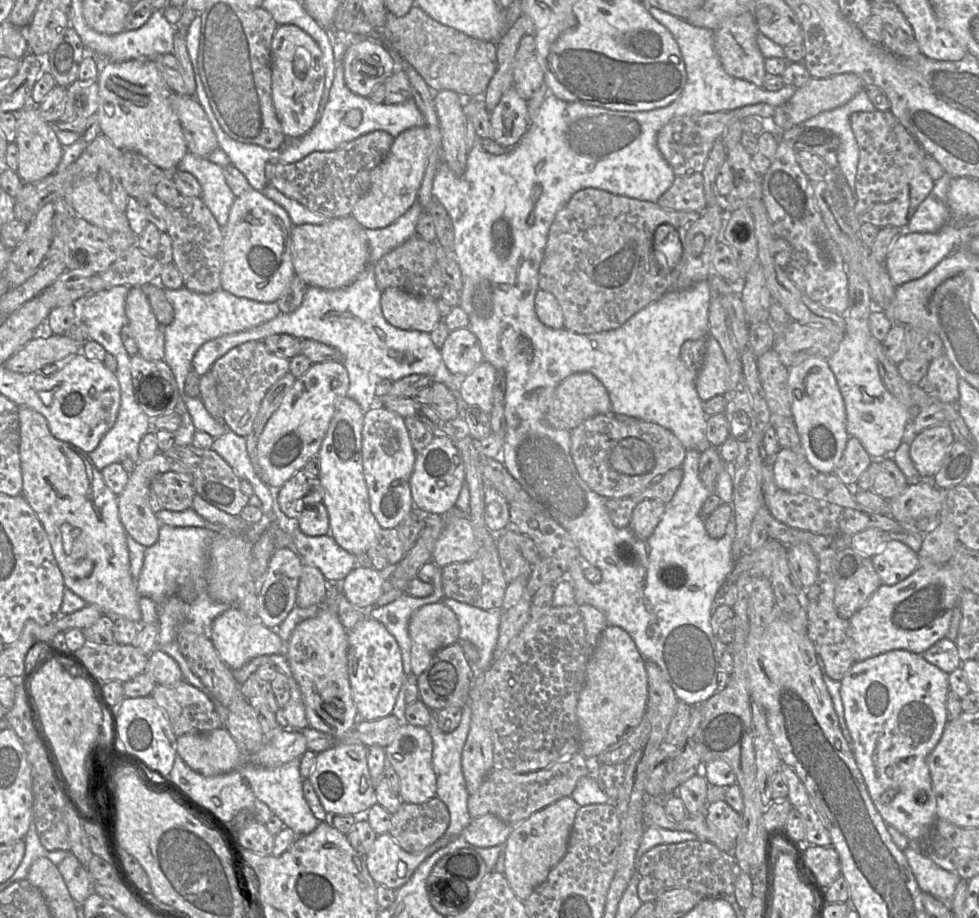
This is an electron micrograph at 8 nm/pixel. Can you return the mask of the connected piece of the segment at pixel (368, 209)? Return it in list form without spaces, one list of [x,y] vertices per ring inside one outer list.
[[[426,126],[410,128],[395,137],[384,160],[371,170],[369,190],[356,202],[351,216],[366,229],[379,229],[403,215],[417,200],[429,147],[430,135]]]

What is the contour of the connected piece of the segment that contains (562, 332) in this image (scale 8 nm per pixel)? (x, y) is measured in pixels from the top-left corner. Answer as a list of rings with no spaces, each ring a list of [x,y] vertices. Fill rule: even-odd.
[[[656,7],[647,8],[649,10],[649,13],[653,16],[653,18],[655,18],[658,22],[664,25],[672,33],[679,45],[680,51],[685,61],[687,72],[686,85],[680,96],[674,102],[663,108],[653,109],[649,111],[630,112],[609,110],[606,108],[584,105],[577,102],[568,102],[561,100],[557,98],[555,95],[549,93],[549,95],[542,103],[536,118],[530,123],[527,132],[524,134],[521,141],[516,146],[506,147],[512,149],[507,149],[507,152],[502,155],[493,155],[484,150],[480,144],[476,143],[471,148],[471,150],[468,151],[467,167],[466,172],[463,176],[459,177],[455,175],[450,170],[448,165],[444,161],[442,161],[437,168],[432,184],[433,197],[438,199],[439,202],[445,207],[453,224],[454,250],[452,251],[452,256],[457,260],[460,266],[463,280],[463,287],[460,291],[459,305],[467,313],[469,317],[468,328],[477,337],[480,343],[481,351],[484,356],[484,360],[491,363],[497,370],[504,369],[506,372],[506,393],[504,408],[504,414],[506,418],[506,433],[504,438],[504,446],[500,458],[508,472],[511,474],[511,476],[519,482],[519,484],[532,498],[541,503],[547,509],[547,513],[569,533],[573,542],[579,548],[584,563],[595,566],[601,571],[601,581],[599,583],[594,584],[594,586],[596,588],[605,588],[604,592],[607,594],[609,593],[610,595],[613,595],[612,589],[615,589],[619,593],[619,596],[622,595],[618,589],[619,586],[615,583],[619,583],[617,574],[618,570],[622,569],[622,566],[613,565],[613,561],[612,559],[610,559],[610,557],[613,557],[613,555],[616,555],[620,559],[625,559],[625,557],[620,552],[618,552],[617,555],[617,553],[613,551],[613,548],[617,543],[625,542],[627,535],[635,537],[640,543],[642,543],[642,540],[635,536],[635,534],[629,526],[624,528],[617,528],[616,526],[614,526],[606,507],[606,502],[609,498],[603,497],[591,490],[577,472],[570,452],[570,431],[558,430],[551,427],[545,421],[545,414],[552,402],[552,397],[557,386],[563,379],[565,379],[573,373],[589,372],[592,373],[606,388],[611,401],[613,414],[625,414],[644,421],[657,423],[673,432],[673,434],[681,441],[681,443],[687,450],[695,449],[702,453],[706,449],[708,449],[711,446],[711,444],[706,437],[707,416],[703,408],[704,402],[700,399],[696,389],[697,374],[695,374],[695,371],[691,371],[690,368],[688,368],[686,364],[683,362],[680,356],[680,350],[682,344],[686,340],[697,340],[709,336],[709,307],[712,300],[710,295],[710,287],[708,280],[703,280],[686,289],[671,289],[667,293],[665,293],[661,298],[652,302],[645,308],[635,313],[622,326],[612,330],[601,331],[591,334],[581,334],[567,330],[566,328],[552,329],[541,322],[541,320],[538,318],[535,309],[535,296],[537,290],[539,289],[539,269],[543,260],[544,249],[547,242],[549,228],[557,212],[570,200],[573,194],[585,188],[598,188],[608,191],[612,194],[622,195],[629,198],[656,203],[658,199],[671,187],[676,177],[672,167],[664,159],[657,145],[658,132],[673,118],[684,115],[731,111],[737,108],[759,103],[766,103],[773,107],[777,107],[779,105],[788,103],[788,101],[792,98],[792,96],[795,94],[797,90],[794,86],[789,85],[784,86],[779,91],[768,91],[765,90],[763,87],[756,86],[755,84],[749,81],[734,78],[728,75],[725,72],[722,63],[714,48],[714,30],[693,26],[687,20],[674,16],[670,13],[664,12]],[[507,219],[509,219],[509,223],[512,228],[512,241],[493,241],[492,231],[495,224],[505,226],[504,224],[501,224],[501,222],[504,221],[506,223]],[[521,336],[525,336],[526,338],[531,340],[533,347],[533,355],[531,358],[520,351]]]

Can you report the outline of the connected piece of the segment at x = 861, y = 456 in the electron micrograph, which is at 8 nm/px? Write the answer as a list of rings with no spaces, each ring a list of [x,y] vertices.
[[[850,437],[843,456],[833,473],[844,484],[852,488],[873,460],[860,441],[856,437]]]

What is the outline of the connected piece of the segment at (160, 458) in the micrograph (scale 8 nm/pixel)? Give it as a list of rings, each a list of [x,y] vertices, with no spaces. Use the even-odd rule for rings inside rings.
[[[158,452],[150,459],[140,460],[133,472],[129,474],[123,492],[118,495],[118,511],[125,532],[146,548],[157,542],[160,529],[160,521],[149,504],[150,485],[158,475],[167,471],[170,471],[170,460],[163,452]]]

